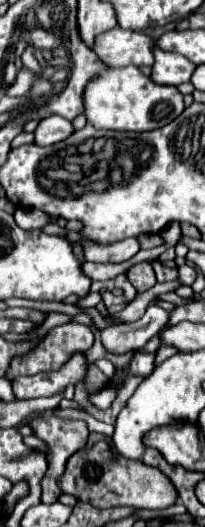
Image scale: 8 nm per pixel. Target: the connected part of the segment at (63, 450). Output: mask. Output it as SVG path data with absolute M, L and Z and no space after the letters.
M44 411L40 419L32 423L36 437L46 441L46 449L42 449L48 457L48 471L42 479L42 501L54 503L56 497L62 493L56 485L56 479L62 475L66 459L84 447L88 439L88 429L84 421L60 419L54 417L52 411Z

